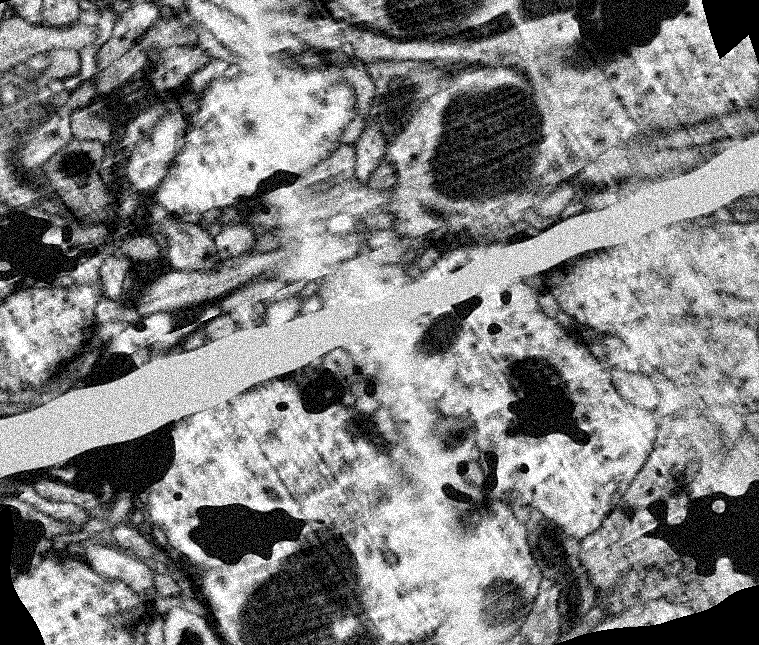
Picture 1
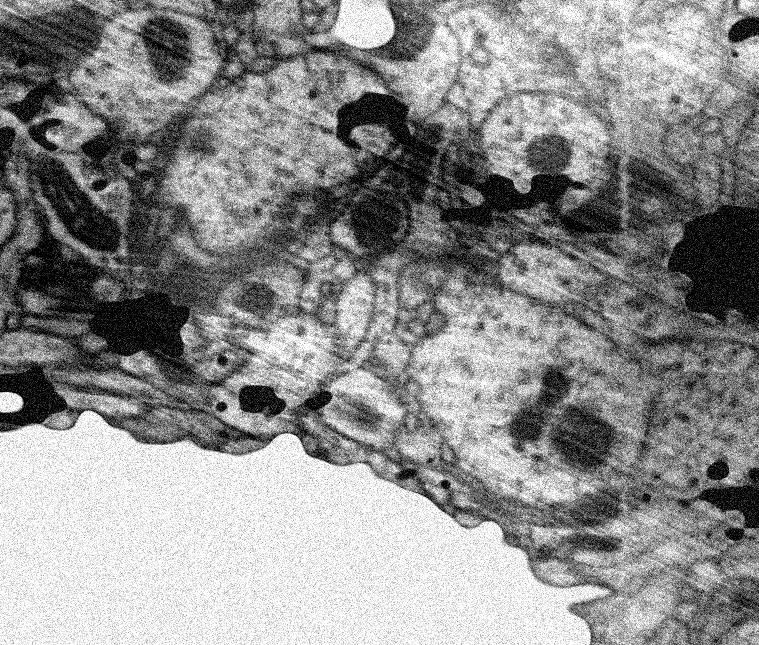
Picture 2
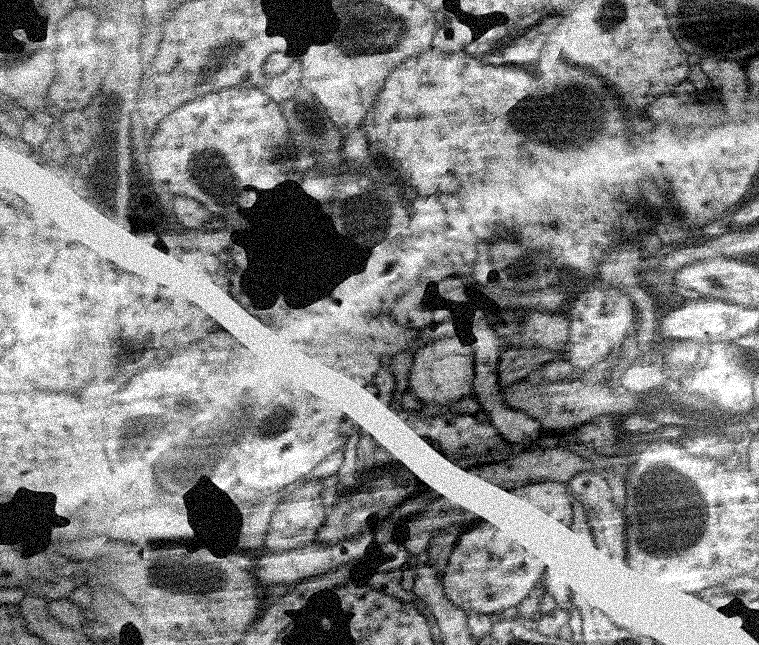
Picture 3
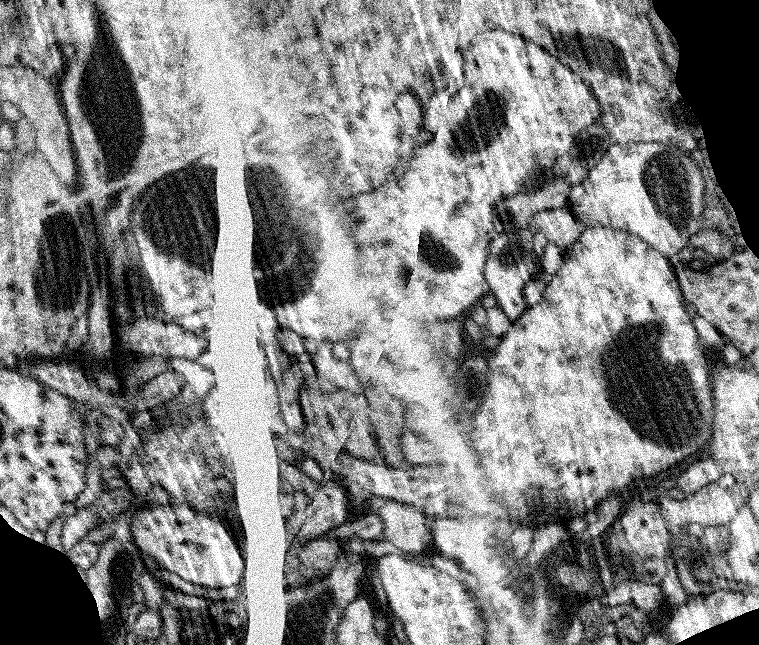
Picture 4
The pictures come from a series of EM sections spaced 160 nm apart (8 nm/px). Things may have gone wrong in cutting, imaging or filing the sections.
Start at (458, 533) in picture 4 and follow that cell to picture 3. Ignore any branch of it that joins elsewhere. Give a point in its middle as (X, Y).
(703, 320)

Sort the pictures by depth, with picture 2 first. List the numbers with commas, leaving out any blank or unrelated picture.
2, 3, 4, 1

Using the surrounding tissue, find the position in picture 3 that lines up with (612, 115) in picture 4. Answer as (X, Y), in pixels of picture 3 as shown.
(280, 63)

